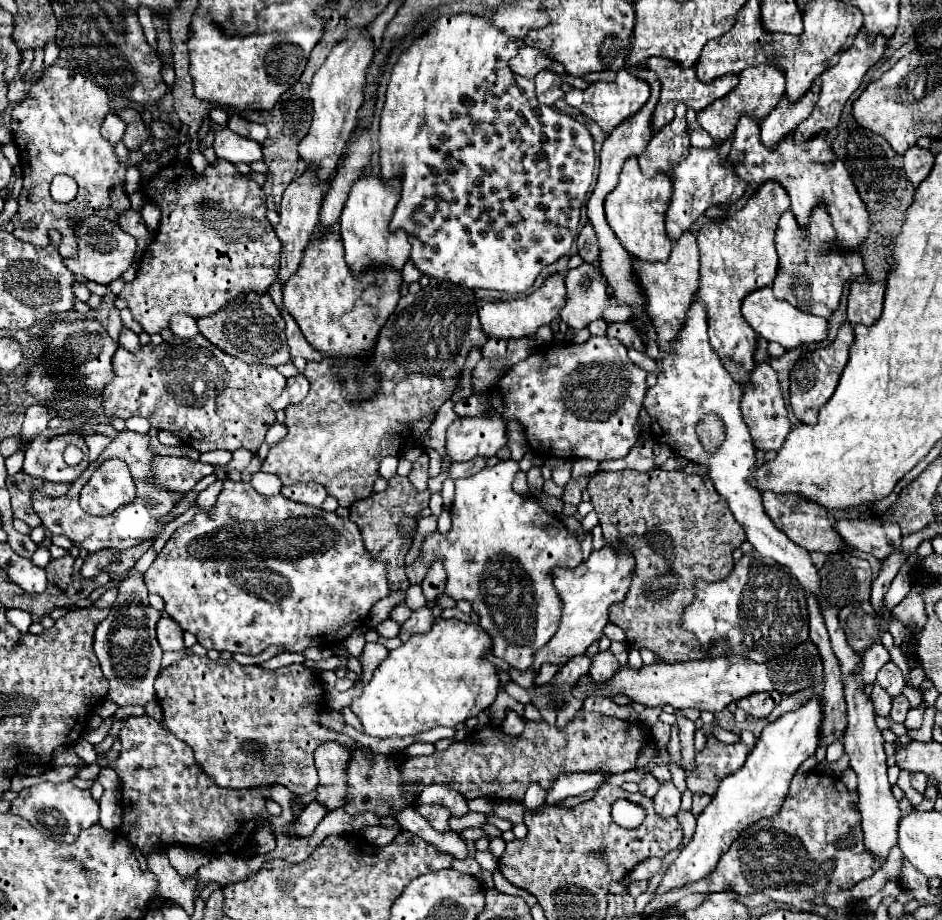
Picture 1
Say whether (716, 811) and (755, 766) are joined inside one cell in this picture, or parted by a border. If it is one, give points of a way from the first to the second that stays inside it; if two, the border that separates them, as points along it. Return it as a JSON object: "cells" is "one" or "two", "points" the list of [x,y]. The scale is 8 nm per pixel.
{"cells":"one","points":[[744,790]]}

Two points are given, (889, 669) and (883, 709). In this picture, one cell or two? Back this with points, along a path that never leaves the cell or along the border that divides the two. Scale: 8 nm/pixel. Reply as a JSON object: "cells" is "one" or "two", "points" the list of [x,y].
{"cells":"two","points":[[875,683],[878,683],[878,685],[880,685],[882,689],[885,689],[888,692],[888,695],[891,695],[893,698]]}

